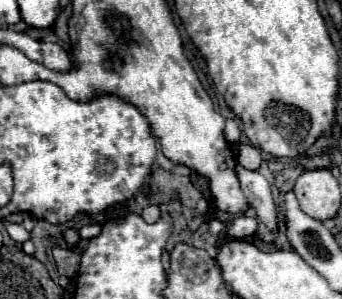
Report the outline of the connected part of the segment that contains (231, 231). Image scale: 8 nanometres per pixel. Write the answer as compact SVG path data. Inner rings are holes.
M240 215L232 221L232 225L226 229L226 233L230 237L236 237L236 239L246 239L250 235L256 233L256 227L258 227L258 221L252 219L252 217L246 217L246 215Z

